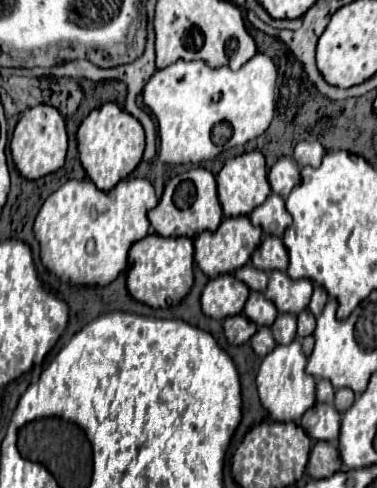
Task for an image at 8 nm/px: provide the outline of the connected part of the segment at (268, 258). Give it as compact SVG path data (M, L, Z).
M265 236L259 248L253 252L251 264L263 272L273 272L273 270L285 272L289 264L289 256L283 240L277 236Z

